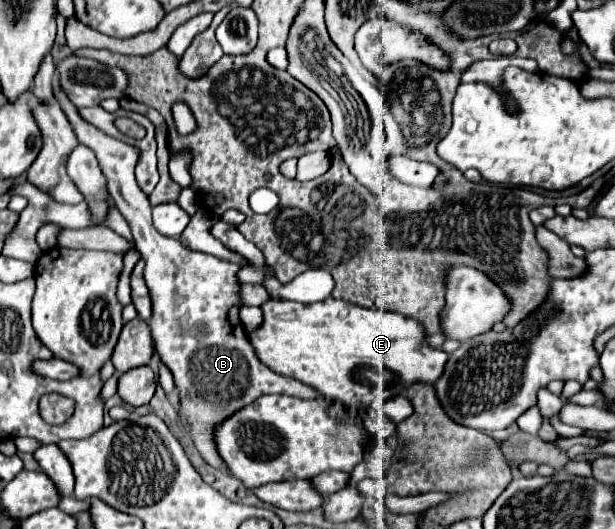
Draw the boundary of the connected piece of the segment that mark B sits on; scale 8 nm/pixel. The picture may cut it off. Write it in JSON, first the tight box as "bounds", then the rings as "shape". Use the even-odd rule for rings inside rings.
{"bounds":[54,75,322,473],"shape":[[[54,75],[54,99],[66,113],[78,141],[96,153],[98,165],[106,177],[108,193],[116,201],[118,211],[130,223],[134,245],[142,253],[142,259],[146,259],[144,279],[152,297],[152,319],[148,325],[160,359],[174,375],[180,399],[178,413],[188,423],[190,437],[202,459],[218,471],[228,473],[214,447],[214,427],[218,427],[222,419],[228,419],[234,411],[240,411],[268,393],[284,393],[300,399],[320,399],[322,393],[298,383],[298,379],[286,379],[284,375],[262,367],[262,361],[254,355],[254,347],[250,347],[248,333],[240,321],[240,309],[244,307],[238,281],[240,265],[214,255],[190,251],[180,239],[170,239],[154,231],[148,195],[136,187],[134,179],[138,149],[112,139],[86,123],[70,99],[62,95],[58,75]]]}

